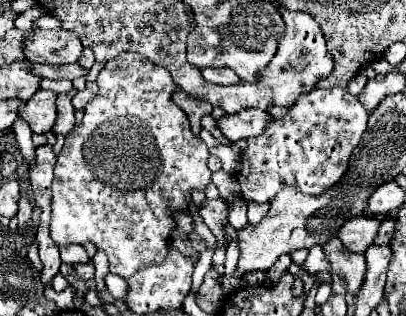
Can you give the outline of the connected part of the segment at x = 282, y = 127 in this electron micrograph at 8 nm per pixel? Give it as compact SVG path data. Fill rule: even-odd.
M342 87L314 89L298 97L294 107L280 119L274 119L266 133L246 139L246 151L240 157L236 181L244 201L268 203L282 187L296 187L302 193L318 195L342 181L352 149L366 131L368 111L358 97Z

